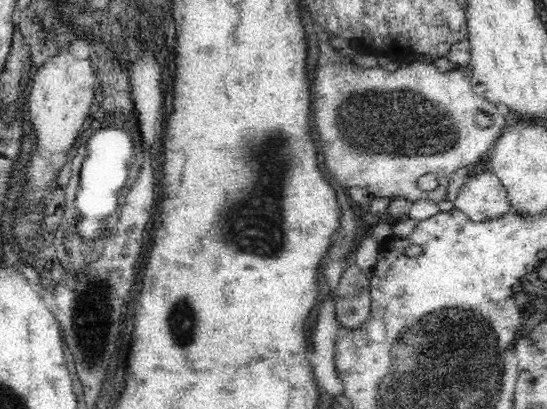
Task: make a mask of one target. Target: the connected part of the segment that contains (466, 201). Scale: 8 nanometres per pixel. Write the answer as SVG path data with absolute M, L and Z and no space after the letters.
M493 172L468 177L454 201L454 208L477 222L500 219L514 210L503 183Z

